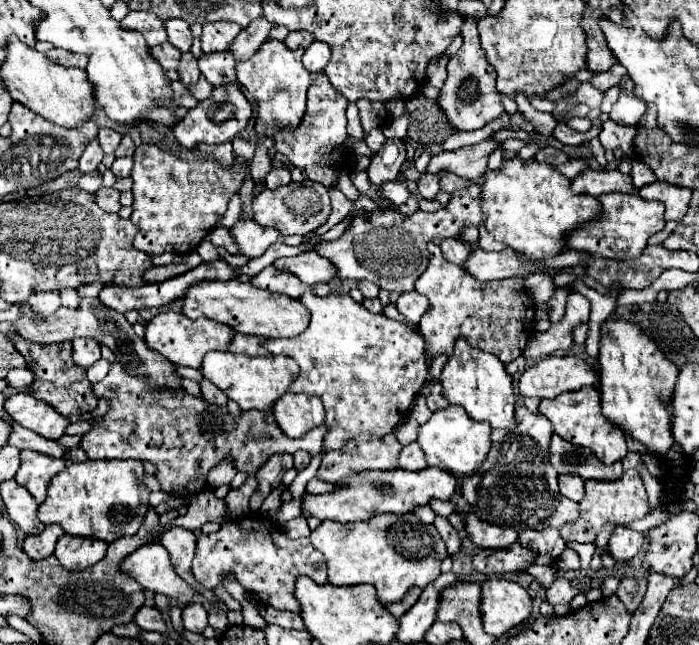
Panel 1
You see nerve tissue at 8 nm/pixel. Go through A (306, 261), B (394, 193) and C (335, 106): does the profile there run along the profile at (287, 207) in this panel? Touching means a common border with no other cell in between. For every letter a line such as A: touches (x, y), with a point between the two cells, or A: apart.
A: apart
B: apart
C: touches (317, 182)

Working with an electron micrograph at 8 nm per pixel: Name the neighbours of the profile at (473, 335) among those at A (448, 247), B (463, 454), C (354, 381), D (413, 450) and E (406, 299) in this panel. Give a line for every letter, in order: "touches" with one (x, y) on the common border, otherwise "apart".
A: touches (447, 259)
B: apart
C: touches (423, 338)
D: apart
E: touches (428, 304)

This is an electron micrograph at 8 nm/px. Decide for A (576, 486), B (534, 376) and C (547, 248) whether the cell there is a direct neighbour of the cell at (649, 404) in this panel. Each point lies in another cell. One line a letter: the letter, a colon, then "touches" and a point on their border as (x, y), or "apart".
A: apart
B: touches (599, 375)
C: apart

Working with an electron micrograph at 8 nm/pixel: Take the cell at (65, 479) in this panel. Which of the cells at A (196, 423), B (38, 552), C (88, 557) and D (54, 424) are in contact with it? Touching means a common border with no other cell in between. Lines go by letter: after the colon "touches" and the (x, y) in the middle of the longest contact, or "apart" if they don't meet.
A: touches (113, 458)
B: touches (56, 524)
C: touches (87, 536)
D: apart

